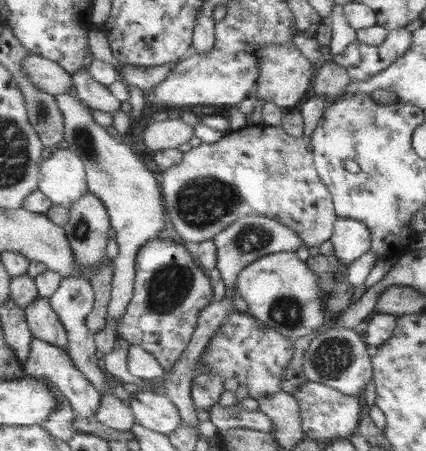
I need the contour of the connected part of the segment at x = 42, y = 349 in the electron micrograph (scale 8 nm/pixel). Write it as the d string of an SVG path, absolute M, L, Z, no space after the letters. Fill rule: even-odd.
M35 338L31 342L31 351L28 360L25 362L25 372L30 377L53 382L62 391L62 394L70 401L70 404L73 406L74 410L76 410L75 412L78 417L96 419L103 393L101 393L86 378L86 375L81 370L76 368L74 361L69 355L70 354L68 354L62 347Z

